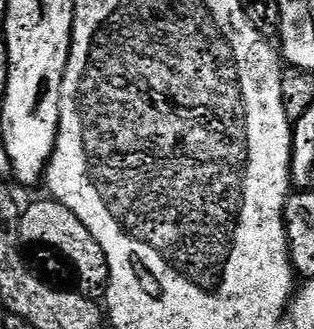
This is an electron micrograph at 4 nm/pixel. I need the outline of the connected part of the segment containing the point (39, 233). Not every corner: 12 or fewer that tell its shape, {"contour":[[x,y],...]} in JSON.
{"contour":[[61,202],[21,211],[22,243],[62,254],[82,291],[100,291],[107,256]]}

